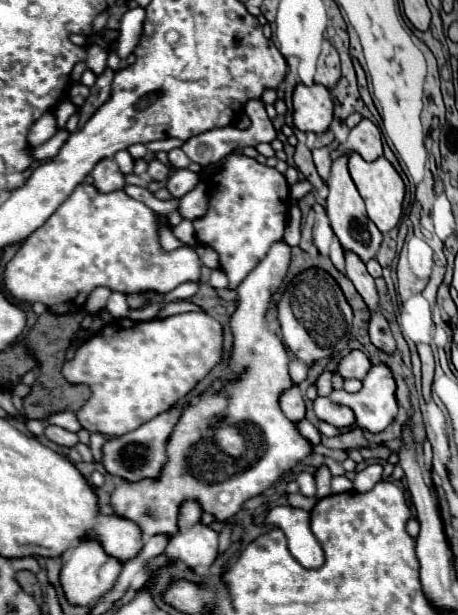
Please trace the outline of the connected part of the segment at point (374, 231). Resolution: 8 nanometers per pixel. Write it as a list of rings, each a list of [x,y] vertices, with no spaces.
[[[350,153],[338,157],[334,163],[332,163],[332,173],[328,177],[328,199],[326,199],[326,211],[328,211],[328,219],[330,219],[330,225],[334,229],[334,233],[338,235],[342,247],[348,251],[354,251],[362,257],[362,261],[370,261],[372,257],[376,257],[378,249],[380,249],[380,243],[382,243],[382,233],[380,229],[370,221],[368,213],[366,213],[366,203],[362,199],[362,195],[358,193],[358,187],[350,175],[350,169],[348,169],[348,159],[350,159]]]

